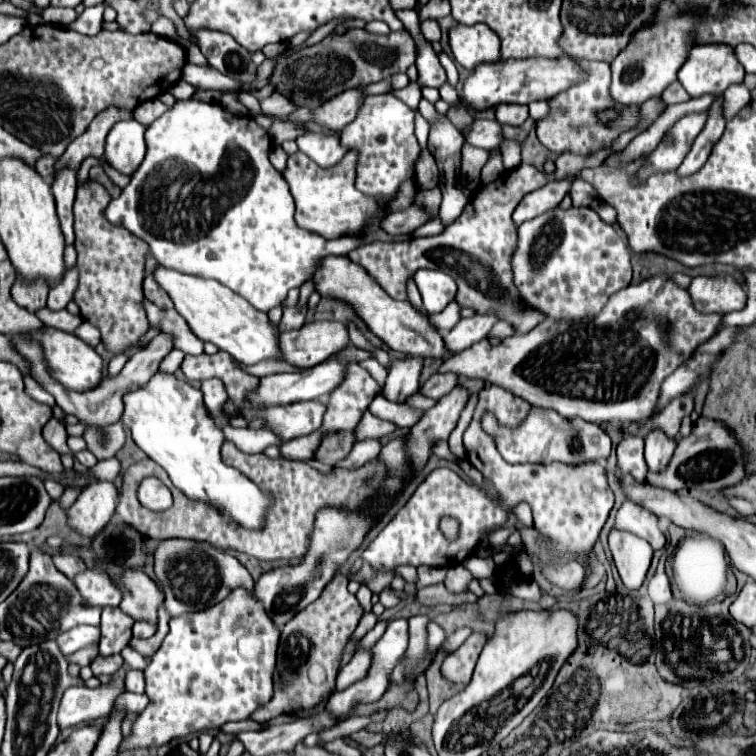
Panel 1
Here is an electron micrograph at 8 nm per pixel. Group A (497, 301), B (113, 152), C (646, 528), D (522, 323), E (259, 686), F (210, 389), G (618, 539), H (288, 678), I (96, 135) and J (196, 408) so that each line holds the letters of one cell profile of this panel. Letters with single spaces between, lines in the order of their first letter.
A D
B
C
E
F
G
H
I
J

